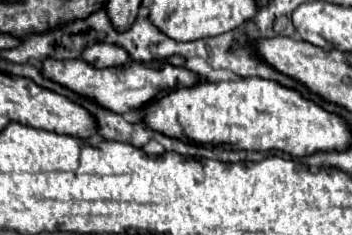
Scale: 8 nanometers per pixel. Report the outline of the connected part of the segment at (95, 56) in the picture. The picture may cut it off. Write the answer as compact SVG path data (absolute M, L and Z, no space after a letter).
M97 43L89 49L85 49L83 59L95 67L119 67L129 59L129 53L119 45Z

